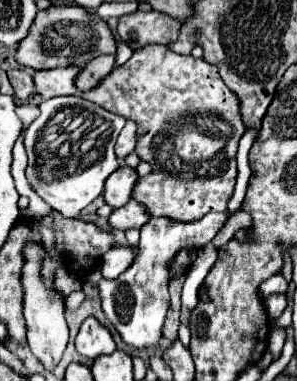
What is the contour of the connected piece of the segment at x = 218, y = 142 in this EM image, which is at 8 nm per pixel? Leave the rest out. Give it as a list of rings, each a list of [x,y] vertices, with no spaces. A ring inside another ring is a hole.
[[[144,45],[136,49],[124,65],[114,67],[98,87],[84,91],[82,97],[138,123],[136,155],[152,165],[152,173],[138,179],[132,197],[138,199],[150,215],[196,221],[210,211],[226,211],[236,185],[236,151],[240,137],[246,133],[246,123],[240,113],[238,95],[224,85],[216,65],[194,59],[192,55],[178,55],[166,45]]]

